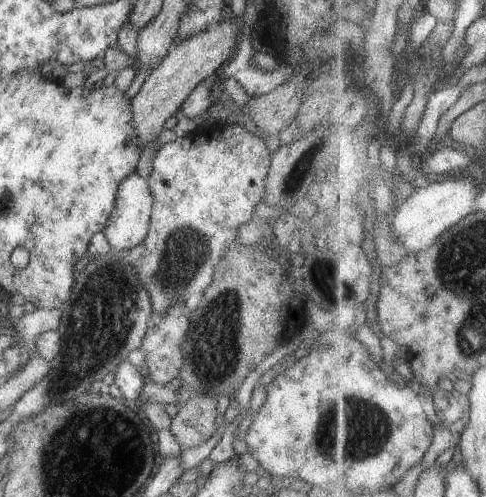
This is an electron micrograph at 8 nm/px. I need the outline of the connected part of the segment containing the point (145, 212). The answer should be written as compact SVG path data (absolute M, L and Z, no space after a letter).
M138 173L128 175L120 181L115 199L115 206L104 229L109 245L114 250L127 252L144 242L150 227L150 216L153 208L153 195L150 185Z

